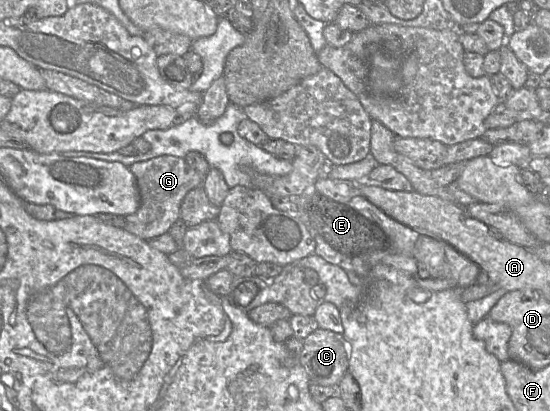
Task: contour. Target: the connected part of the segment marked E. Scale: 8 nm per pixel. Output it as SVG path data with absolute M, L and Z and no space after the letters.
M313 194L310 205L307 207L309 229L315 239L315 254L327 262L351 271L366 278L371 269L384 264L407 271L421 279L444 279L456 284L458 288L467 288L477 283L480 267L457 251L450 244L428 235L421 235L418 231L408 227L386 215L382 210L372 204L363 196L355 196L347 204L338 203L326 196Z

